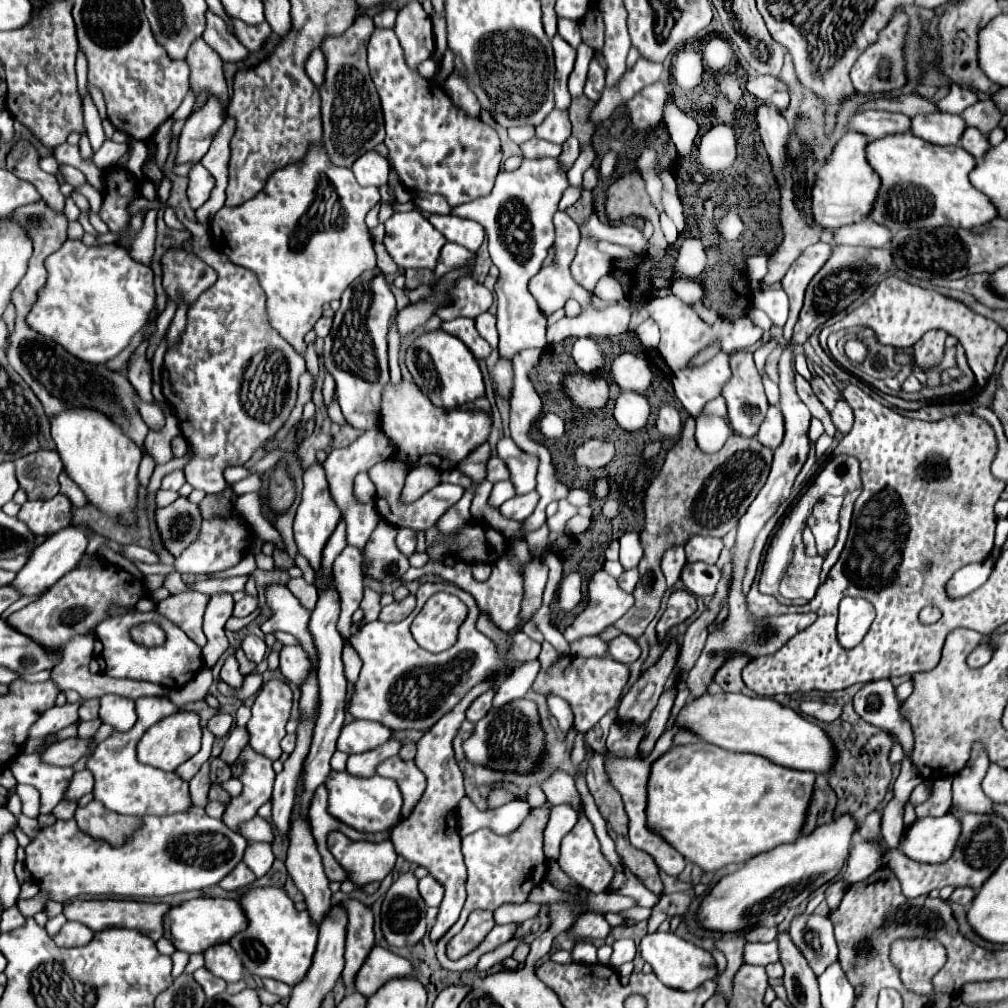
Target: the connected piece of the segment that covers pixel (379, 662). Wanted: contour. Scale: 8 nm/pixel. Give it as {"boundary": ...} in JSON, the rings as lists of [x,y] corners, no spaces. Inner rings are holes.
{"boundary":[[[426,581],[420,585],[416,599],[418,601],[414,611],[404,621],[384,623],[376,619],[372,623],[364,623],[358,633],[350,637],[352,647],[362,659],[362,671],[358,675],[358,681],[354,683],[352,697],[348,703],[348,713],[354,719],[372,719],[390,729],[428,731],[440,717],[444,717],[444,713],[452,711],[462,701],[464,693],[468,693],[472,685],[478,685],[480,681],[484,681],[484,677],[506,673],[508,665],[514,661],[536,659],[540,653],[540,643],[532,641],[522,631],[512,631],[508,643],[508,657],[500,655],[496,643],[474,627],[478,617],[478,605],[474,597],[452,583]],[[438,591],[446,591],[460,597],[460,601],[468,607],[468,617],[460,627],[456,645],[446,649],[444,653],[434,655],[414,641],[410,633],[410,623],[422,609],[426,599]]]}

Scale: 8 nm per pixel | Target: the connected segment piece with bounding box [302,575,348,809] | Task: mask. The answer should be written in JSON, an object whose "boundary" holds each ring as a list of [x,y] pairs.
{"boundary":[[[328,575],[326,577],[326,585],[318,589],[318,603],[312,611],[310,617],[310,631],[316,639],[316,649],[318,649],[318,657],[320,657],[320,721],[314,727],[314,739],[312,739],[312,747],[308,753],[308,759],[304,763],[304,795],[302,795],[302,807],[308,809],[310,799],[314,789],[324,783],[324,777],[328,777],[330,769],[330,757],[336,751],[336,739],[340,735],[342,729],[342,721],[346,715],[346,677],[344,677],[344,665],[342,665],[342,635],[336,631],[336,621],[340,615],[340,593],[334,585],[334,577]]]}

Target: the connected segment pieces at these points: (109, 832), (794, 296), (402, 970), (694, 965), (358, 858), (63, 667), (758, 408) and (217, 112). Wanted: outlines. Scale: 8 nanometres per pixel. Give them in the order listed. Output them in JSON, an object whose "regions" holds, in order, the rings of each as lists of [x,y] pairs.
{"regions":[[[[90,801],[86,807],[76,809],[74,819],[82,833],[108,841],[112,845],[122,845],[124,839],[128,839],[132,831],[136,831],[136,825],[138,829],[142,825],[140,817],[112,813],[104,805],[100,805],[100,801]]],[[[828,243],[810,245],[808,249],[804,249],[804,253],[792,263],[788,273],[784,275],[782,287],[790,299],[790,315],[784,325],[784,339],[792,337],[792,329],[798,319],[798,313],[802,309],[804,289],[808,287],[808,281],[812,281],[812,277],[822,269],[824,261],[828,261],[830,255],[832,255],[832,245],[828,245]]],[[[376,945],[370,951],[366,963],[362,965],[362,969],[356,977],[356,991],[370,997],[390,979],[412,977],[412,975],[414,975],[414,965],[408,959],[392,953],[390,949]]],[[[648,933],[642,943],[640,943],[640,953],[646,959],[646,963],[652,965],[656,977],[670,989],[678,989],[678,991],[694,991],[698,989],[704,981],[716,981],[720,977],[716,959],[712,957],[712,953],[680,939],[674,933]]],[[[336,831],[328,835],[328,849],[356,887],[382,881],[394,869],[398,857],[390,841],[382,841],[380,845],[352,841],[344,833]]],[[[94,633],[90,635],[82,635],[82,637],[74,637],[70,641],[68,647],[64,647],[64,657],[62,657],[62,663],[58,663],[54,669],[52,669],[52,679],[58,683],[58,687],[62,691],[66,689],[74,689],[82,701],[88,701],[88,699],[94,699],[94,697],[102,697],[106,693],[114,693],[114,695],[120,695],[120,697],[128,697],[128,699],[138,699],[142,695],[166,695],[168,689],[166,687],[160,687],[160,685],[154,685],[154,683],[146,683],[146,681],[132,681],[132,679],[100,679],[96,675],[92,675],[88,671],[88,663],[92,661],[92,653],[94,653]]],[[[750,351],[732,353],[730,365],[732,365],[732,379],[722,389],[722,395],[728,403],[728,421],[736,433],[742,433],[744,437],[754,437],[756,429],[760,429],[760,425],[764,421],[764,413],[768,411],[768,399],[764,393],[762,379],[756,371],[756,365],[754,365]]],[[[208,99],[208,103],[194,111],[178,139],[178,151],[176,151],[176,165],[184,163],[200,163],[206,155],[210,141],[214,133],[224,123],[224,111],[218,103],[218,99]]]]}

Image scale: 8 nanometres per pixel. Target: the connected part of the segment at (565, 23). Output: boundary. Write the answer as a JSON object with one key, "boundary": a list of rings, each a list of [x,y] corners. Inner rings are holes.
{"boundary":[[[560,19],[558,21],[558,33],[572,45],[578,47],[580,45],[580,31],[578,31],[578,21],[568,21],[568,19]]]}

